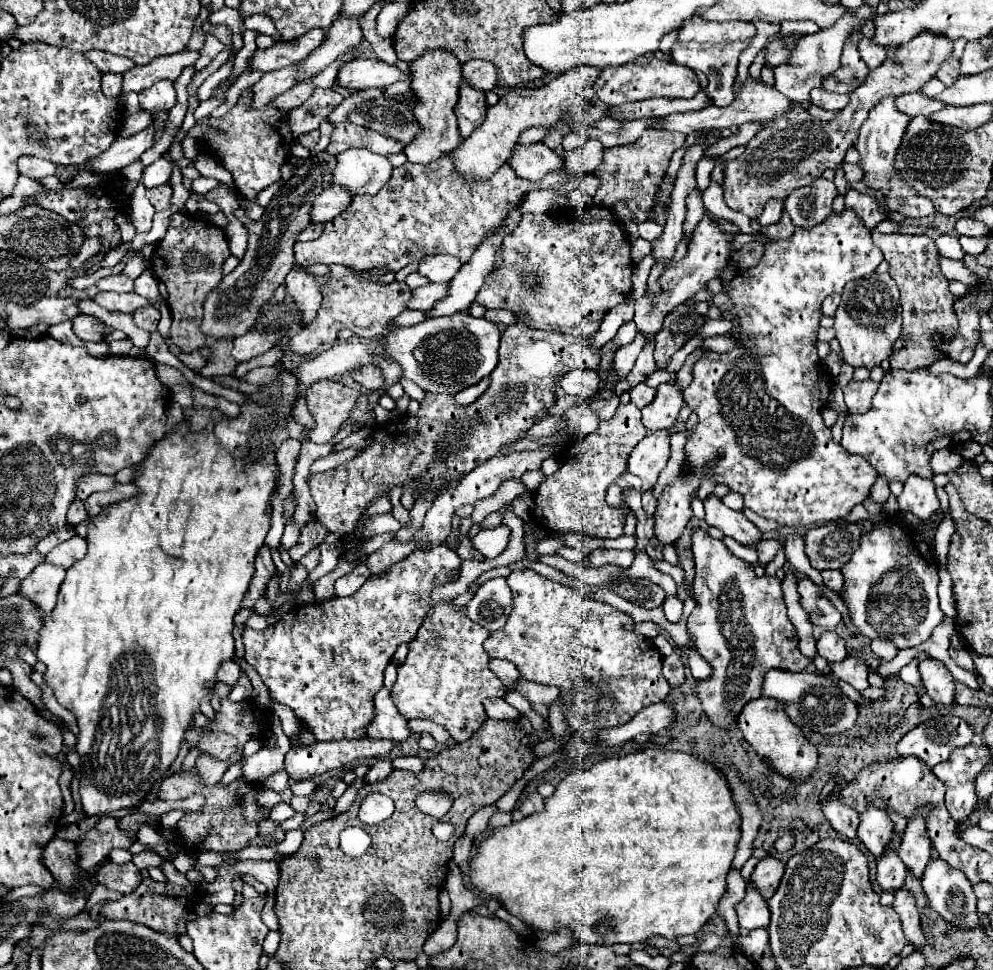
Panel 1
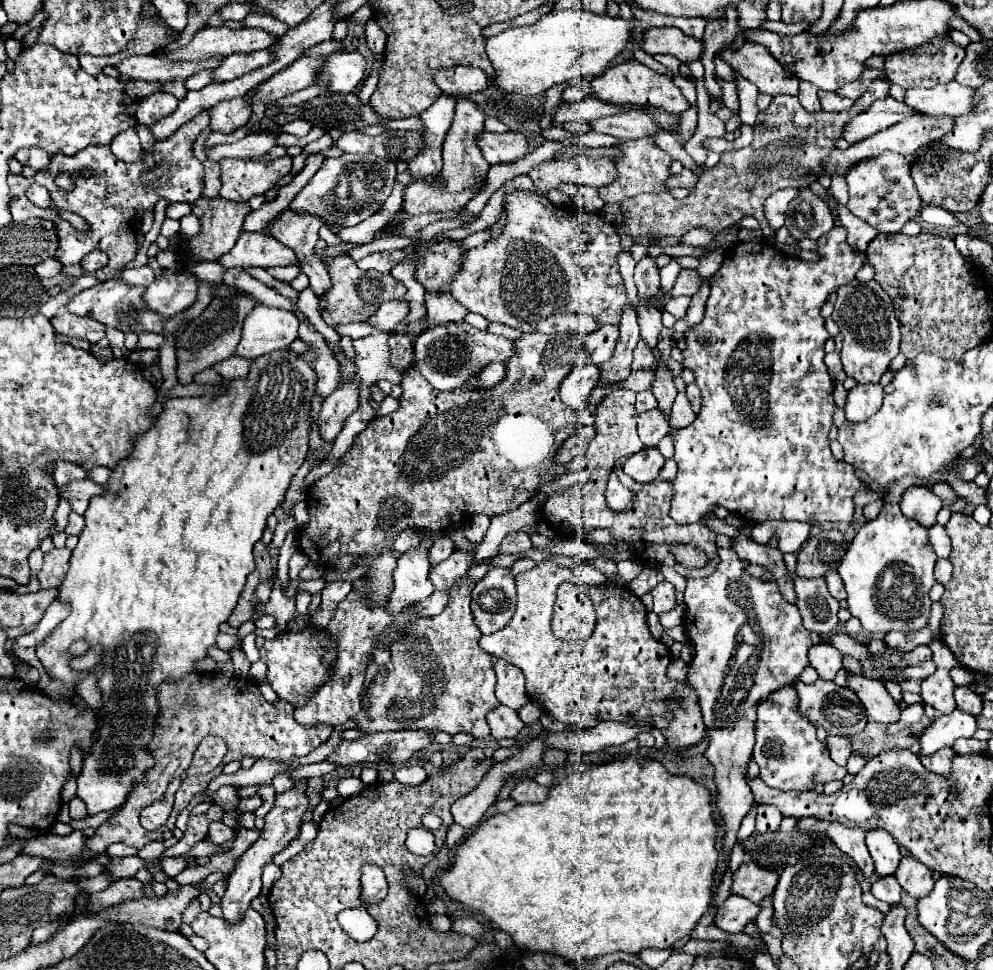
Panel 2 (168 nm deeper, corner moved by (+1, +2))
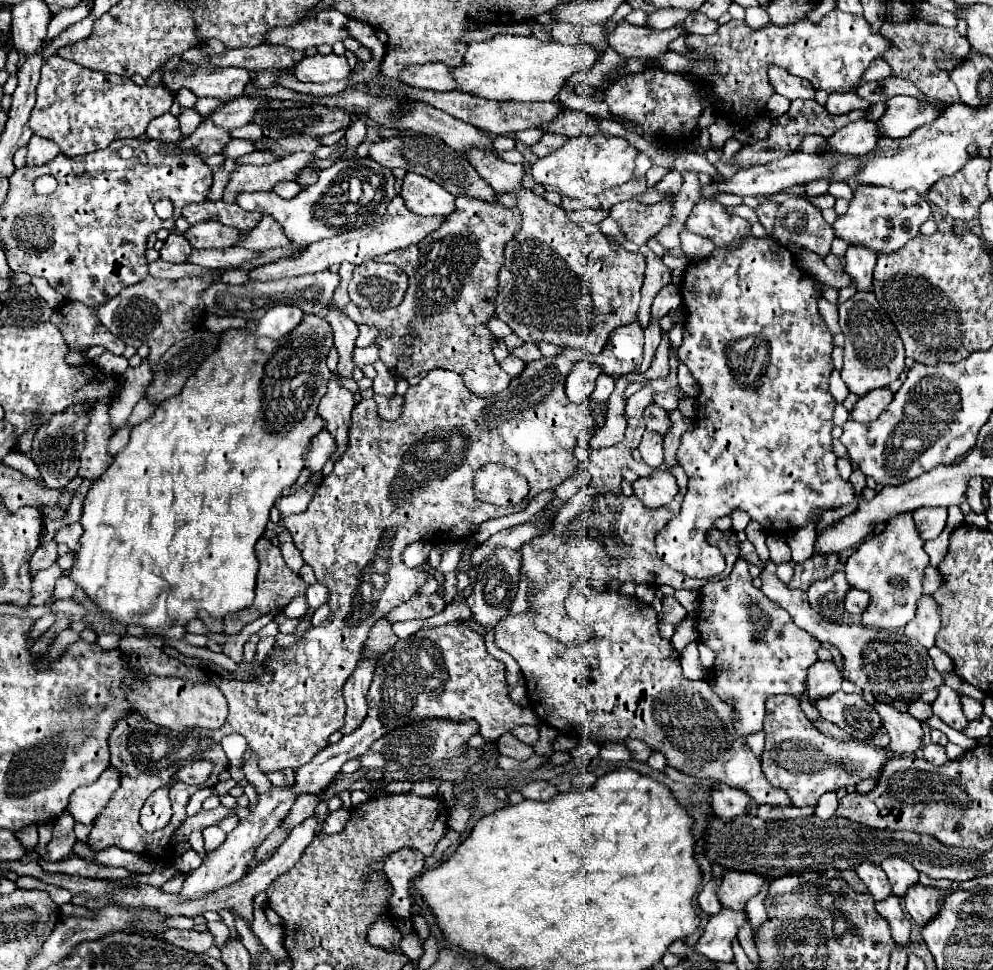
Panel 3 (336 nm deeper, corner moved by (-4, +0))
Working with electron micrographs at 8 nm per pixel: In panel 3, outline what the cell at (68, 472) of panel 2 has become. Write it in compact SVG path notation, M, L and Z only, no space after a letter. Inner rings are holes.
M74 404L74 408L66 408L66 412L56 412L54 418L50 418L46 424L42 424L32 440L32 450L28 456L38 466L42 478L50 488L64 488L74 476L78 476L80 466L80 452L84 448L84 430L86 424L90 424L88 418L90 406Z

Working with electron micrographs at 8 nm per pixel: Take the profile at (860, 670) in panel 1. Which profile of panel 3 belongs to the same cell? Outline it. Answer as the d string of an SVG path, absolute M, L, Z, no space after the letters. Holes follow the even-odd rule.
M876 704L876 712L882 718L882 728L890 736L892 756L914 756L922 748L922 724L910 714L894 710L890 704Z

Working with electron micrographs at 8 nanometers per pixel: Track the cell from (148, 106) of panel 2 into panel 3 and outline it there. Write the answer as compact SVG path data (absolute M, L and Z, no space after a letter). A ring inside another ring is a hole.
M170 112L154 118L148 124L146 136L150 140L160 140L160 142L176 142L176 140L180 140L182 138L182 132L180 132L178 118L174 118Z

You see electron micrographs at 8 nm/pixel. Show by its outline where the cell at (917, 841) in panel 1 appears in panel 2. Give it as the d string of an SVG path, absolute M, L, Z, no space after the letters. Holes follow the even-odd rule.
M911 854L901 858L901 866L897 868L895 876L903 890L913 898L927 896L935 884L933 872L923 862L917 862L917 858L913 858Z

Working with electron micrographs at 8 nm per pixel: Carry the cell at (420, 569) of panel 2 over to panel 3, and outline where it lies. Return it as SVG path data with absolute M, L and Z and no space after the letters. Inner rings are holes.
M382 618L370 630L370 636L366 638L366 648L362 650L362 656L382 656L396 644L396 640L398 638L392 632L392 624L386 618Z

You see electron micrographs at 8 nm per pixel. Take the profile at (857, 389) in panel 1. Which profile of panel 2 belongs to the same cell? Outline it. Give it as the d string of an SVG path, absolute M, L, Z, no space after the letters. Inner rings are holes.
M857 384L847 392L845 416L851 422L861 422L873 416L883 402L883 386L881 384Z

